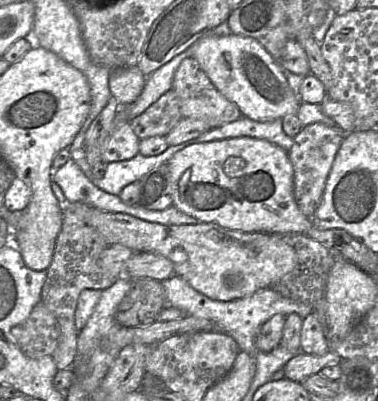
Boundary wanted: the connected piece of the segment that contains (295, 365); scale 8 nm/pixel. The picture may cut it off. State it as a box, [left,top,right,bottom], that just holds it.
[283,349,345,383]

